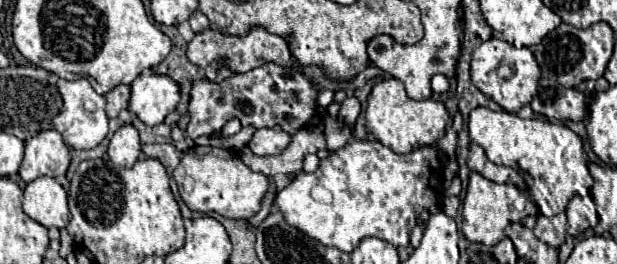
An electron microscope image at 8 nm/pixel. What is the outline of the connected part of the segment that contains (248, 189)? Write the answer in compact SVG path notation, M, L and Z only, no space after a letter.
M192 147L184 153L180 165L172 175L178 183L180 197L188 209L198 213L218 213L228 219L250 219L260 211L262 199L268 191L268 177L248 169L238 153L220 147Z

